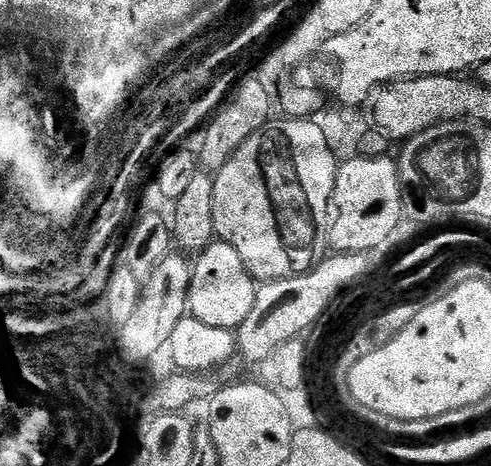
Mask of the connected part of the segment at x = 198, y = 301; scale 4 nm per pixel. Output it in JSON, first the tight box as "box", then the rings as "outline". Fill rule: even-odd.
{"box":[187,240,257,329],"outline":[[[215,240],[196,257],[191,272],[192,282],[188,287],[187,300],[189,316],[206,326],[238,329],[252,313],[257,281],[245,270],[237,250],[229,243]]]}

